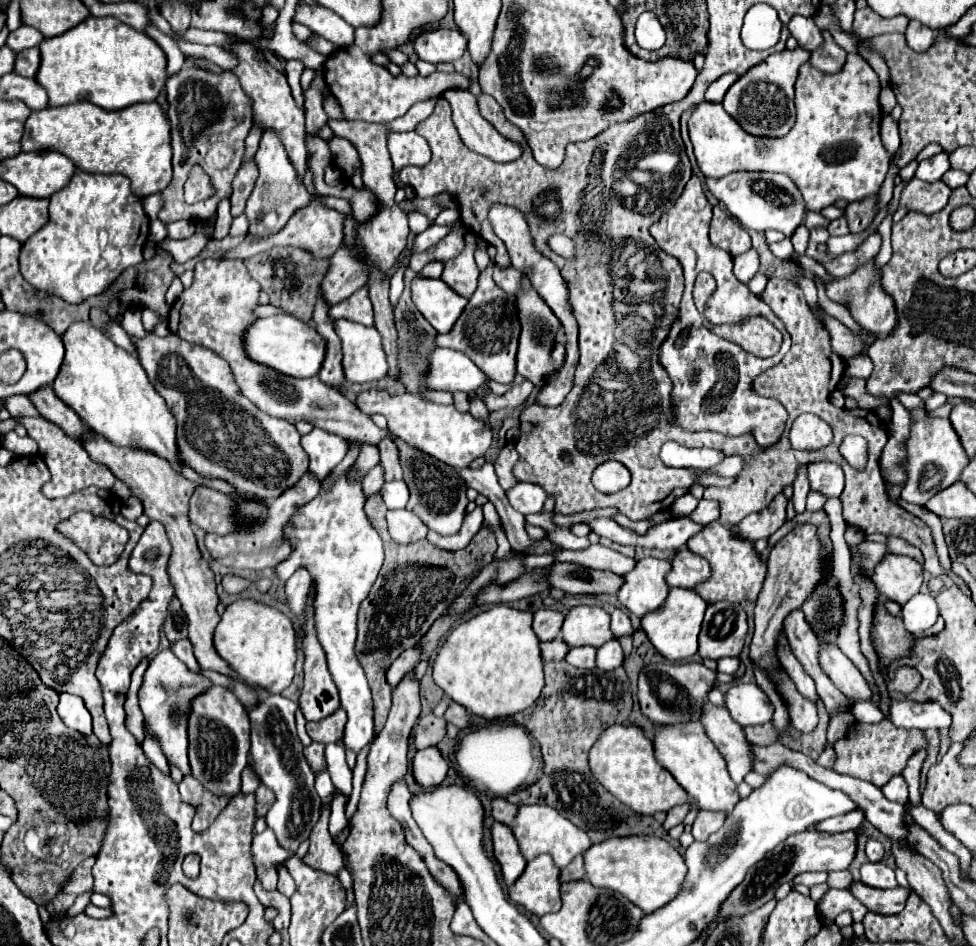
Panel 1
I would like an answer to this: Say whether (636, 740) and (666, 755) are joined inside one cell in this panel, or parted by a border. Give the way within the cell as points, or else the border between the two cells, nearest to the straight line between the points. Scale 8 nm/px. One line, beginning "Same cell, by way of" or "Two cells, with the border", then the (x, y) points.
Two cells, with the border (653, 739), (656, 760), (674, 776), (676, 782), (682, 785), (682, 788), (688, 793), (690, 800)

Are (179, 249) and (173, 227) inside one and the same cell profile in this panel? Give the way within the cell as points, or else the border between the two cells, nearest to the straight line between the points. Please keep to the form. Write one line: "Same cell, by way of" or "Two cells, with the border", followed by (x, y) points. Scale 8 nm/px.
Two cells, with the border (168, 236), (170, 236), (170, 238), (175, 239), (184, 239), (190, 238), (190, 236), (193, 236), (196, 232)

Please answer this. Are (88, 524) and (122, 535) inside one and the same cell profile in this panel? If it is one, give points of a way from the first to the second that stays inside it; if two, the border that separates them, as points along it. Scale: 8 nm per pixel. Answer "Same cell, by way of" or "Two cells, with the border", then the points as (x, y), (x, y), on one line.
Same cell, by way of (114, 537), (119, 540)

